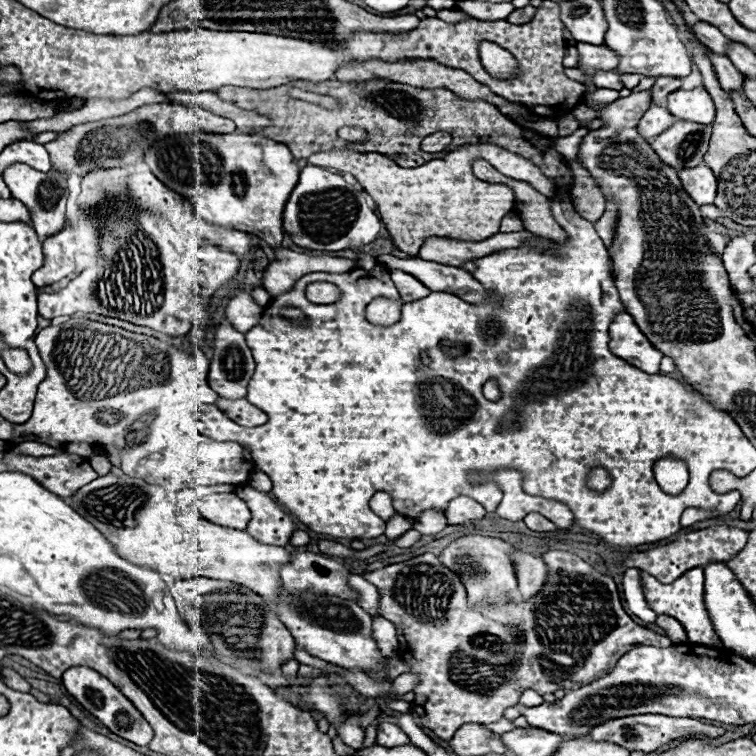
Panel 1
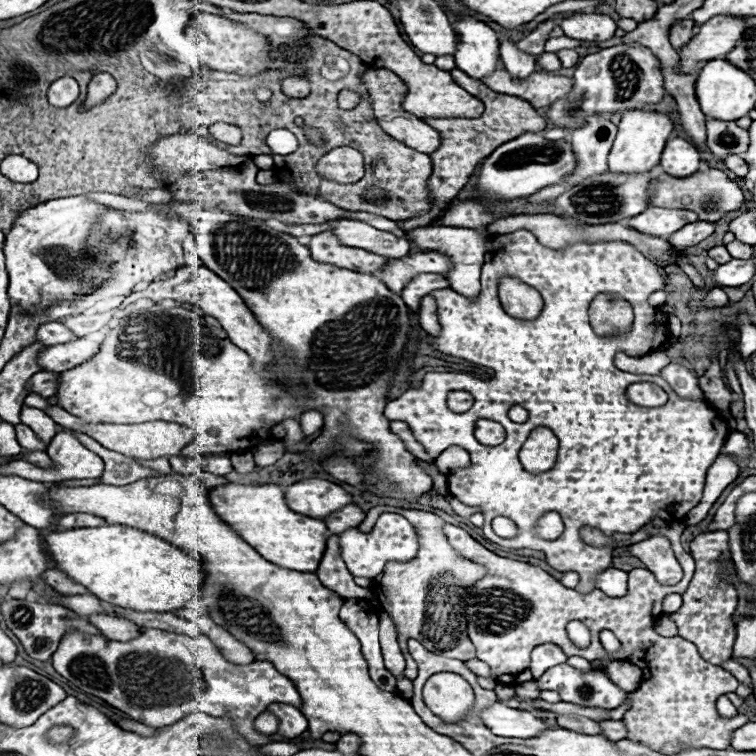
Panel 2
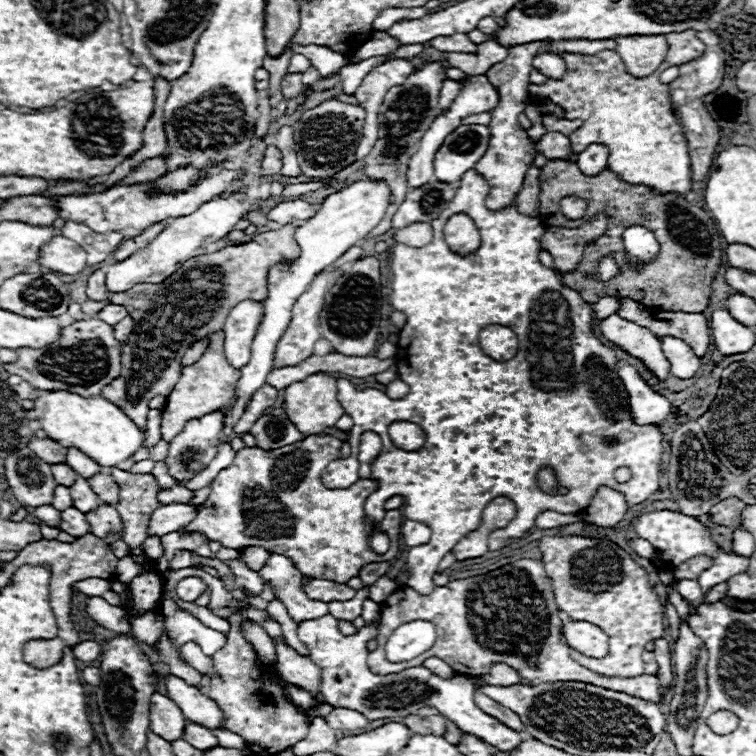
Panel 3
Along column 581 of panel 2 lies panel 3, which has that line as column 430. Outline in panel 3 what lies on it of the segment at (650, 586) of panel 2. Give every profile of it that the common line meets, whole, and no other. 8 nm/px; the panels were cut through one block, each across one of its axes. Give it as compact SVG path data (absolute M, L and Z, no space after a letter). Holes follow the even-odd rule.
M522 558L512 564L506 564L498 570L492 570L482 576L472 576L458 580L458 586L436 586L432 594L420 596L418 592L412 592L412 588L402 588L396 590L386 598L382 604L382 616L380 616L380 632L376 636L378 648L368 655L368 666L376 674L392 674L392 672L402 672L412 666L420 666L426 658L438 656L442 658L448 666L452 666L458 674L470 674L470 676L480 676L488 674L492 664L508 664L512 666L520 678L522 684L536 686L542 682L570 682L570 680L580 680L586 684L596 684L600 688L612 688L616 692L628 692L630 696L636 696L640 700L652 700L656 704L664 704L664 694L660 690L660 680L656 676L644 674L638 678L604 678L594 674L592 670L586 670L578 662L574 662L568 656L568 644L562 638L562 620L558 618L558 606L554 600L552 592L552 580L546 576L542 560L532 560L532 558ZM412 620L430 620L436 626L436 644L426 650L424 654L408 660L408 662L390 662L384 656L384 644L388 642L390 634L404 622Z

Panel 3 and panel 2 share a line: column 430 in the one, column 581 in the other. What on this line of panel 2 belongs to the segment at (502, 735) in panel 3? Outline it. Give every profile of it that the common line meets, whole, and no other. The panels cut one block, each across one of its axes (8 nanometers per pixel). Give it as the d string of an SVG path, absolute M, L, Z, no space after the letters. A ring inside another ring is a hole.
M560 664L558 668L548 670L544 676L540 676L538 680L540 690L556 690L564 702L570 704L578 704L584 708L618 708L624 702L626 692L620 690L616 684L610 682L610 678L602 672L602 670L592 670L592 672L580 672L568 664Z

